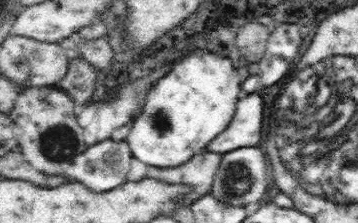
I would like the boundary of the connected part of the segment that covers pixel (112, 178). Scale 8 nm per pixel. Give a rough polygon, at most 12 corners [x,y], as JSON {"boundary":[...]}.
{"boundary":[[103,140],[78,154],[64,176],[93,192],[127,180],[126,140]]}

